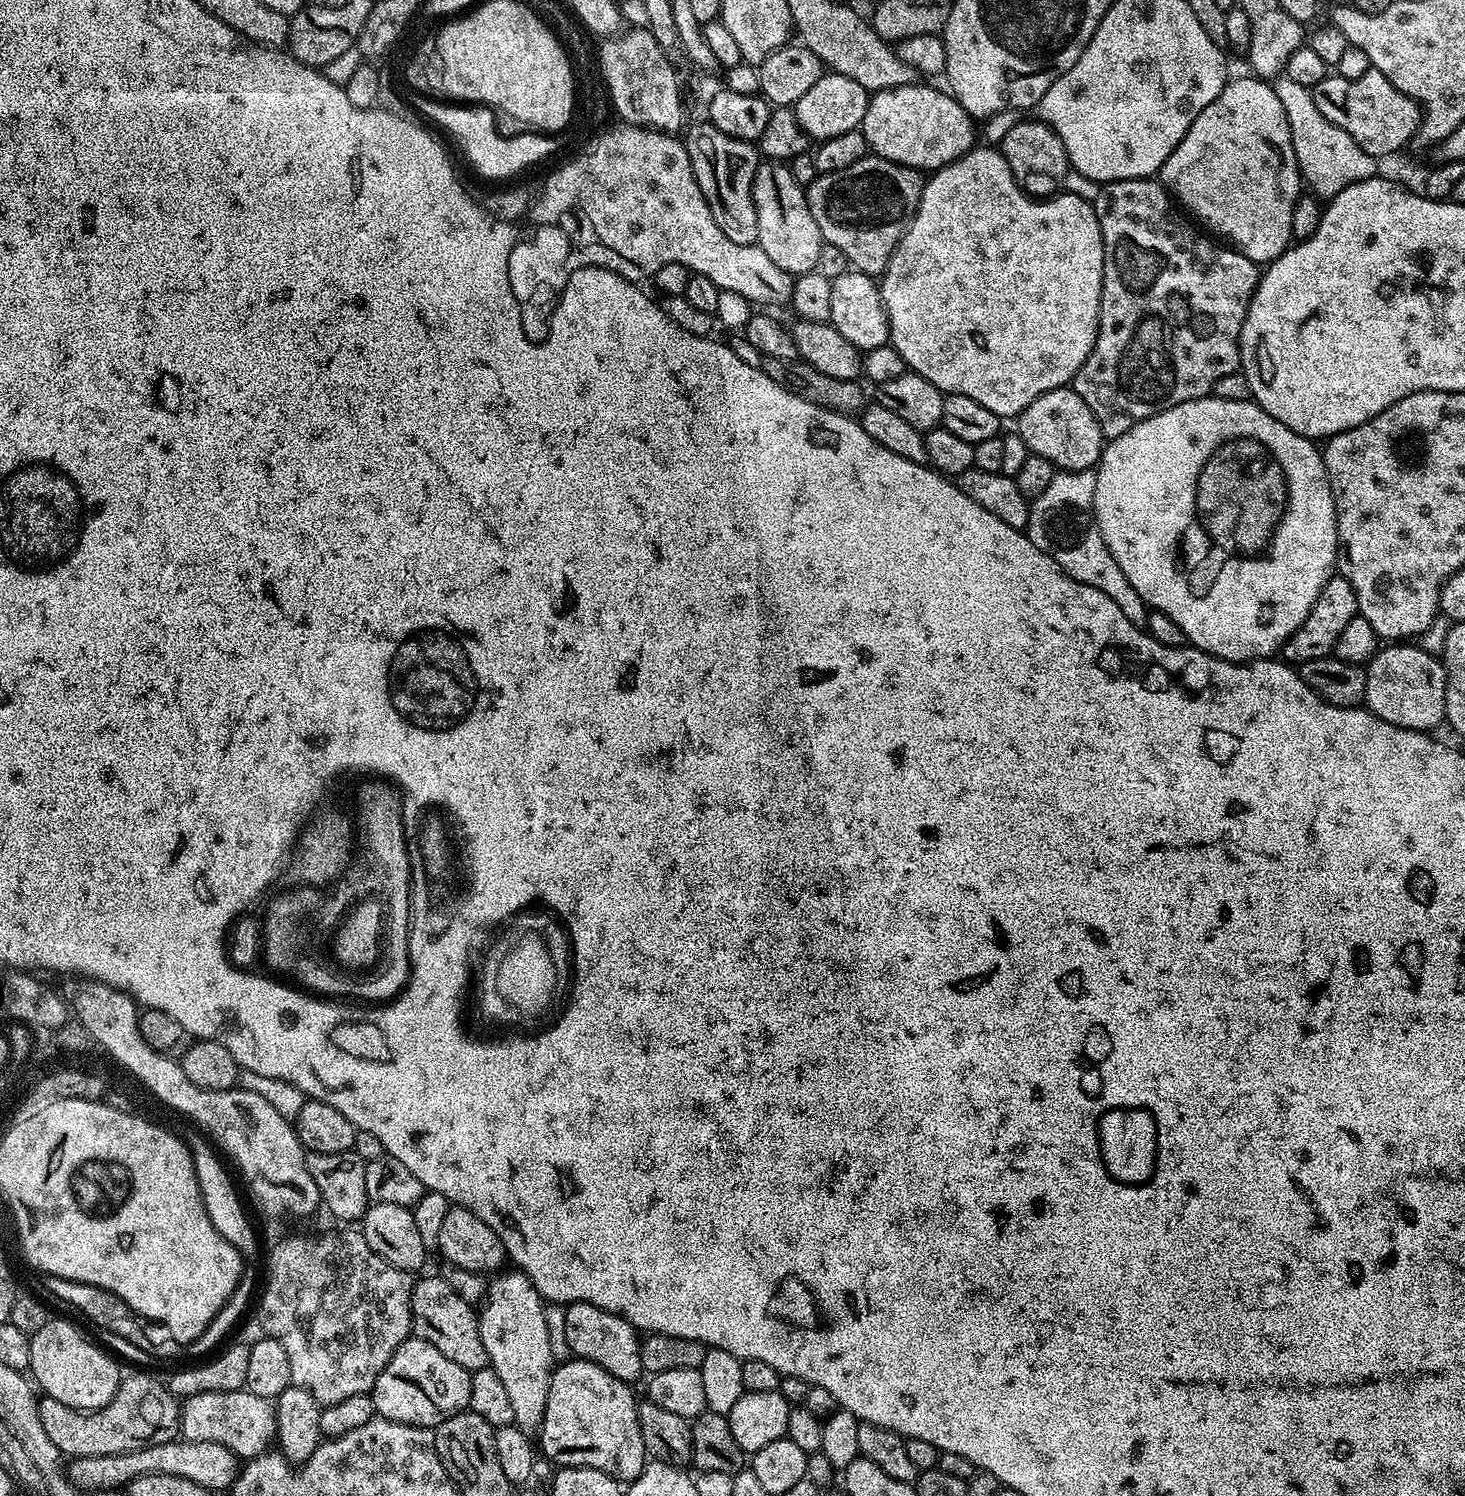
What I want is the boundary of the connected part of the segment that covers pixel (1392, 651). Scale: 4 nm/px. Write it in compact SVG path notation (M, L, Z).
M1392 642L1381 647L1368 661L1366 671L1367 711L1399 728L1431 733L1446 720L1448 675L1439 655L1428 653L1412 642Z

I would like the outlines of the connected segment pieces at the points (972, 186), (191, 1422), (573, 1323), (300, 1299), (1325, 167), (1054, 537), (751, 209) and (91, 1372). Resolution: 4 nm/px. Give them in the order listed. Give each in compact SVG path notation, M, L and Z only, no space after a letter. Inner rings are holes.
M973 146L965 156L959 156L944 168L935 169L925 179L918 210L912 215L898 246L892 251L890 262L878 283L880 297L888 315L890 343L896 347L898 354L902 354L905 365L911 371L926 378L926 382L945 394L966 394L966 398L982 402L986 410L994 410L998 417L1016 418L1022 410L1026 410L1026 406L1030 406L1030 402L1034 402L1034 398L1042 398L1042 394L1050 390L1071 385L1086 358L1090 358L1100 325L1104 243L1093 201L1083 200L1065 191L1047 198L1033 198L1020 187L999 147L980 147Z
M246 1390L194 1394L183 1401L180 1410L179 1435L190 1442L216 1442L218 1446L226 1446L230 1449L237 1458L263 1456L269 1451L276 1435L276 1409L273 1401L258 1398L258 1394L250 1394Z
M578 1302L565 1307L565 1332L566 1342L575 1359L594 1362L594 1366L602 1366L606 1374L614 1374L614 1378L625 1382L633 1382L645 1375L640 1353L641 1337L638 1329L626 1318L610 1314L590 1302Z
M360 1230L354 1232L320 1232L317 1236L288 1236L280 1240L272 1248L268 1256L268 1277L262 1280L264 1297L260 1300L260 1320L264 1323L264 1332L273 1336L286 1350L286 1358L290 1358L290 1374L295 1387L310 1390L320 1405L342 1402L346 1398L354 1398L354 1394L363 1396L371 1393L378 1382L378 1374L394 1358L394 1350L402 1346L404 1340L413 1335L412 1330L412 1285L414 1276L411 1271L400 1271L390 1262L383 1260L367 1245L366 1238Z
M1283 74L1275 77L1274 87L1278 94L1278 102L1282 102L1282 110L1286 110L1286 122L1290 122L1290 138L1294 146L1294 158L1300 167L1300 174L1305 185L1308 184L1313 193L1320 198L1336 196L1346 186L1354 186L1354 182L1369 180L1377 175L1377 157L1366 154L1342 126L1334 126L1330 118L1325 118L1314 106L1312 90L1294 82Z
M1091 468L1077 472L1057 471L1050 486L1046 486L1046 490L1042 490L1042 494L1031 501L1026 534L1030 542L1034 542L1038 550L1050 554L1050 558L1054 558L1054 562L1058 562L1058 566L1070 574L1070 578L1086 586L1094 586L1094 590L1102 590L1102 594L1111 598L1132 624L1147 625L1150 611L1148 605L1138 590L1126 582L1126 574L1122 574L1118 562L1114 562L1114 554L1110 554L1102 538L1102 530L1098 530L1094 510L1095 489L1096 473Z
M707 122L696 124L686 135L688 153L698 186L710 206L718 230L730 238L730 242L754 244L758 238L758 214L752 197L754 174L762 157L755 143L730 138Z
M49 1318L46 1326L30 1337L30 1376L39 1391L81 1412L104 1408L119 1390L122 1371L111 1358L99 1343L91 1344L68 1320Z

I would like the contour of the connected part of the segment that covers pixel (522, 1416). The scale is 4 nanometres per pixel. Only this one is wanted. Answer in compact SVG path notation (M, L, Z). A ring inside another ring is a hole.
M519 1270L511 1271L497 1275L489 1283L478 1308L480 1333L482 1346L486 1346L488 1363L494 1374L502 1378L502 1386L514 1409L512 1423L517 1424L523 1432L536 1434L546 1414L546 1398L550 1398L550 1382L554 1371L550 1330L547 1329L545 1314L546 1301L528 1276Z

